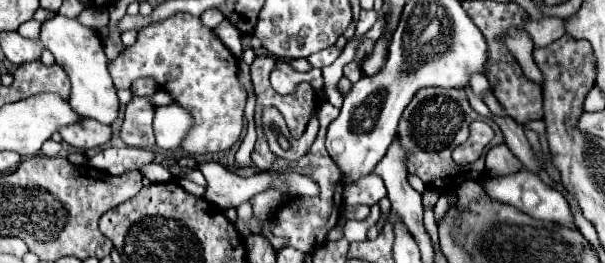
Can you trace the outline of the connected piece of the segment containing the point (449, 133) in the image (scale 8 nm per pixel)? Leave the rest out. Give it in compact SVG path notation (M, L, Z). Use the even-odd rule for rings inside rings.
M443 87L419 89L419 93L411 99L399 121L401 143L411 153L407 161L409 173L417 175L431 189L453 191L463 179L469 177L471 169L461 169L459 165L455 165L455 161L451 159L451 151L463 141L467 141L469 125L477 119L491 125L491 119L475 113L463 89L443 89Z

